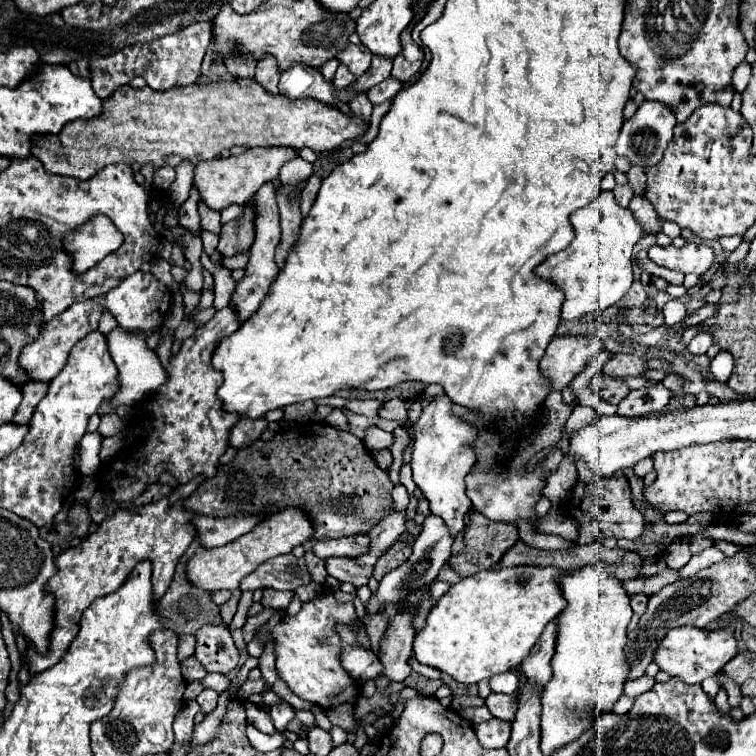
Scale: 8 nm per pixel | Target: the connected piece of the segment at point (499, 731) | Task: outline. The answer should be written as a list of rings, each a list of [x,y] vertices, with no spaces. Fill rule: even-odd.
[[[491,718],[475,728],[479,744],[483,748],[505,748],[511,738],[511,722],[503,722],[499,718]]]

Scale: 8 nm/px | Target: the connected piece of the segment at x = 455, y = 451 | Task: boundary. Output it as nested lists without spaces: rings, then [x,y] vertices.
[[[447,394],[435,396],[423,406],[419,420],[413,424],[415,446],[413,446],[413,480],[429,500],[433,514],[441,516],[451,534],[459,534],[463,528],[463,516],[471,508],[471,500],[465,494],[465,476],[475,464],[475,440],[479,436],[473,422],[465,422],[453,414],[453,402]]]

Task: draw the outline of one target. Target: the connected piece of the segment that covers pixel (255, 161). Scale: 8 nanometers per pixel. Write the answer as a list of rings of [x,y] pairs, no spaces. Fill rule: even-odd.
[[[249,148],[239,156],[219,158],[219,160],[207,160],[199,162],[195,166],[195,186],[201,192],[201,200],[213,208],[223,210],[229,204],[245,204],[265,182],[271,182],[277,178],[281,166],[299,154],[293,148]]]

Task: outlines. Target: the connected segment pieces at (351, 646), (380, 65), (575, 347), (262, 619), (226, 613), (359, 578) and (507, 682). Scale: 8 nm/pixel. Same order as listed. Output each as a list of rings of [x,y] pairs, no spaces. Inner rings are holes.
[[[339,626],[339,636],[343,640],[343,654],[341,654],[341,664],[343,668],[357,680],[357,682],[365,682],[369,678],[377,678],[383,674],[383,664],[377,656],[371,654],[371,650],[365,650],[361,646],[355,644],[355,632],[351,632],[351,628],[343,628]]]
[[[373,56],[373,64],[371,68],[357,78],[357,86],[367,92],[371,86],[377,86],[379,82],[383,82],[393,68],[393,60],[383,60],[383,56]]]
[[[565,336],[553,338],[539,362],[539,370],[549,380],[551,390],[563,390],[569,382],[585,370],[593,356],[603,348],[595,336]]]
[[[267,609],[259,614],[248,617],[245,625],[243,626],[243,638],[247,644],[253,639],[256,630],[264,625],[273,615],[278,613],[278,609]]]
[[[237,588],[237,590],[233,590],[231,600],[221,606],[221,614],[223,614],[223,620],[225,620],[225,622],[231,622],[231,620],[233,620],[235,610],[237,610],[237,604],[239,604],[239,598],[241,598],[241,590]]]
[[[329,558],[325,562],[327,574],[335,576],[341,582],[349,582],[355,588],[367,586],[369,578],[373,576],[373,566],[361,566],[351,558]]]
[[[515,670],[495,674],[495,676],[489,680],[489,684],[491,684],[491,690],[493,690],[493,692],[515,694],[517,688],[519,688],[519,674],[517,674]]]

